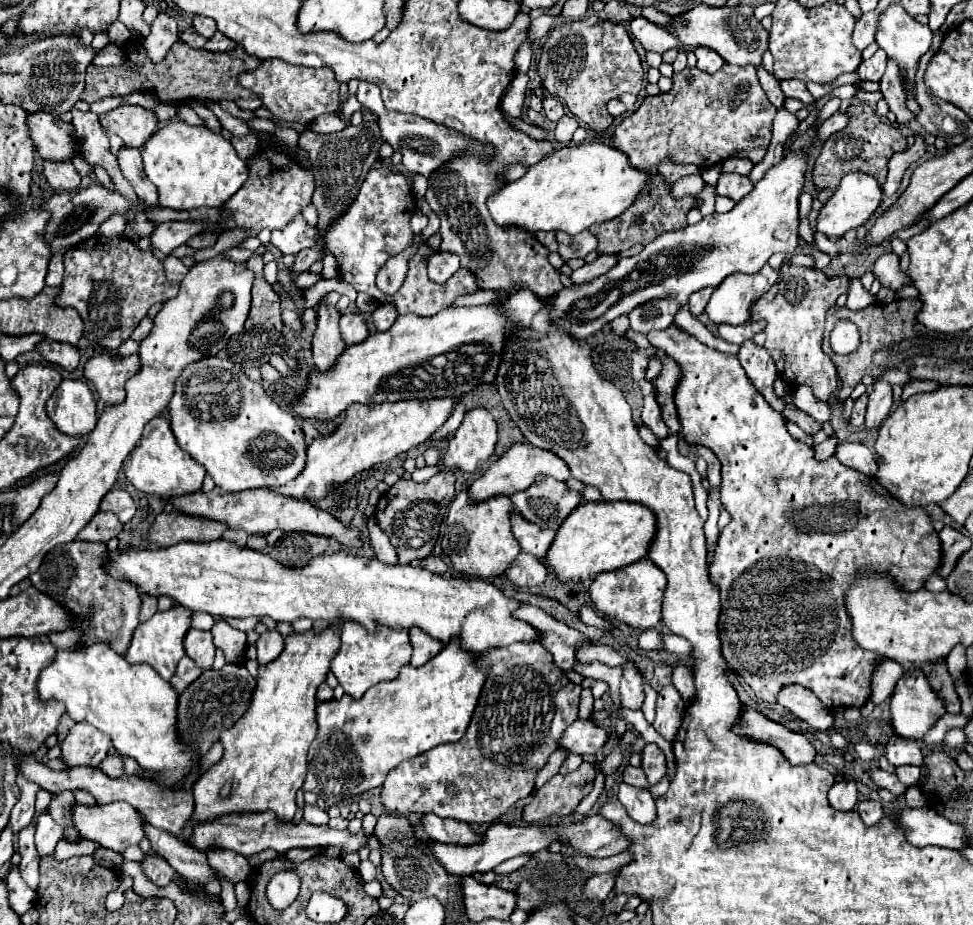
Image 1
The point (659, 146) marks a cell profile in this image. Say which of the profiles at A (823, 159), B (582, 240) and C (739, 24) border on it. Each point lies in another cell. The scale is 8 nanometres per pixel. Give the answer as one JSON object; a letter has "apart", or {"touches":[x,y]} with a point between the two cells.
{"A":"apart","B":"apart","C":{"touches":[741,65]}}

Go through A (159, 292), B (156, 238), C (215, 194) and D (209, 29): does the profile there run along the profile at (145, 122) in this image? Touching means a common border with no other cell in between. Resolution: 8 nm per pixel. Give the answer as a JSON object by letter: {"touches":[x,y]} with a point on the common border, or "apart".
{"A":"apart","B":"apart","C":{"touches":[150,136]},"D":"apart"}

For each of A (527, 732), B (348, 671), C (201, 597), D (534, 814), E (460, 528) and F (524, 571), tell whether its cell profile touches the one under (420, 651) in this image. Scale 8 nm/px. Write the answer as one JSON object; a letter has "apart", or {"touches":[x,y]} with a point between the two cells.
{"A":"apart","B":{"touches":[410,645]},"C":{"touches":[427,633]},"D":"apart","E":"apart","F":"apart"}

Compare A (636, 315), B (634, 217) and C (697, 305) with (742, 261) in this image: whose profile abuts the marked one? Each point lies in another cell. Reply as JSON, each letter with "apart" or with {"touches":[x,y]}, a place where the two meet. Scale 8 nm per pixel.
{"A":{"touches":[655,298]},"B":{"touches":[665,232]},"C":{"touches":[698,290]}}

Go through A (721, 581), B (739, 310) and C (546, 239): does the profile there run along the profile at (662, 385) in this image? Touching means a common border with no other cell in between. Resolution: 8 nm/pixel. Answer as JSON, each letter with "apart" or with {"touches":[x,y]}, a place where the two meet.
{"A":{"touches":[676,386]},"B":"apart","C":"apart"}

